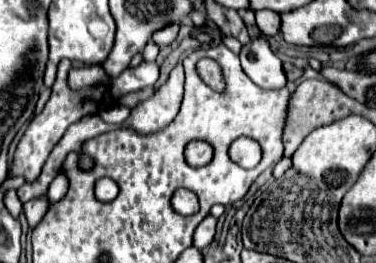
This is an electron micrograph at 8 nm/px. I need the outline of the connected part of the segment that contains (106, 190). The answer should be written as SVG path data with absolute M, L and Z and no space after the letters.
M104 177L104 183L96 183L96 185L94 185L94 193L96 193L96 199L98 199L98 201L108 203L108 201L114 201L114 199L116 199L116 195L118 195L118 185L116 185L114 179Z

